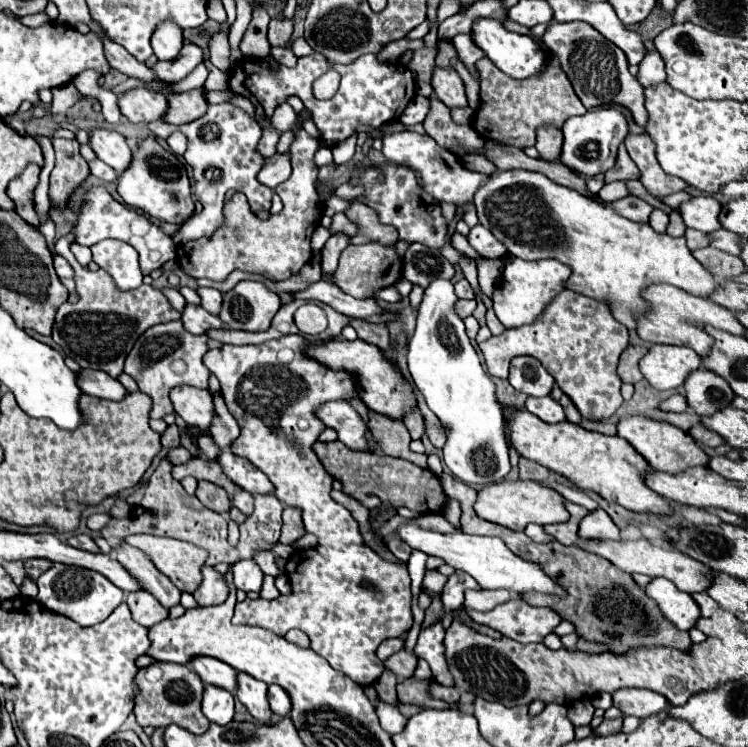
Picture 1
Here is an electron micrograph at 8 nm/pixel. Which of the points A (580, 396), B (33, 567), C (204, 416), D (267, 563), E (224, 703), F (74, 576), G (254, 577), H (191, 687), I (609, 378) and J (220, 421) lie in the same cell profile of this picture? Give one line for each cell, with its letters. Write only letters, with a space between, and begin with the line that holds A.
A I
B
C
D
E
F
G
H
J

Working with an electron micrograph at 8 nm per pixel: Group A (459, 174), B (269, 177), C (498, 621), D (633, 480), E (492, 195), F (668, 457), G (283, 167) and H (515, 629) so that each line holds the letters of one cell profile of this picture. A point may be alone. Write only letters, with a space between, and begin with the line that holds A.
A
B G
C H
D
E
F

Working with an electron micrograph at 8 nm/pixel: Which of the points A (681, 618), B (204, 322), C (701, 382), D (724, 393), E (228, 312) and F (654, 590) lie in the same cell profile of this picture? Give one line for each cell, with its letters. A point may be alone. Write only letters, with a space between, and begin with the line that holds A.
A F
B
C D
E

